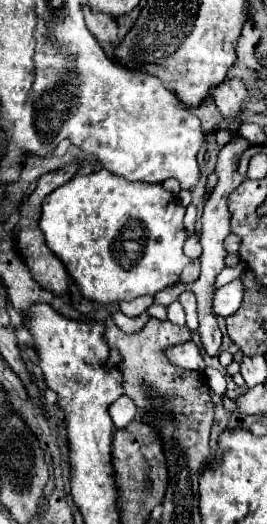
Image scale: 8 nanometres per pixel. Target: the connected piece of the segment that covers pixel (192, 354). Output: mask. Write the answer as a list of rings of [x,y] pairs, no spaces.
[[[192,340],[170,348],[168,358],[170,358],[172,364],[176,364],[180,368],[186,368],[186,370],[204,370],[206,368],[204,358],[202,358],[202,350]]]

